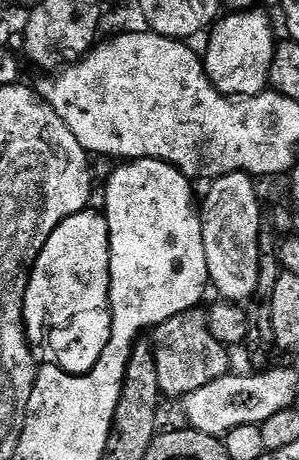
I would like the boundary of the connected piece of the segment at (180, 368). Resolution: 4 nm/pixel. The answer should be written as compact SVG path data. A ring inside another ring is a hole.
M193 312L175 314L175 318L167 318L159 327L152 329L151 343L162 397L184 398L199 390L199 386L207 386L207 382L215 382L230 375L230 349L217 341L206 326L202 327L200 323L197 325L193 318L195 318ZM200 332L201 340L197 340Z

